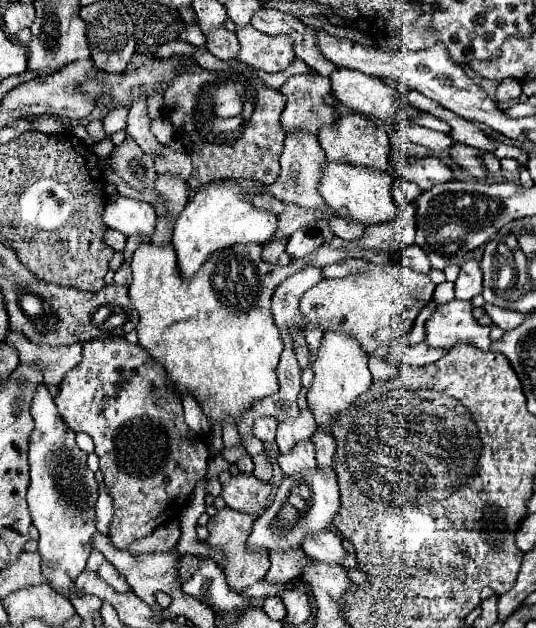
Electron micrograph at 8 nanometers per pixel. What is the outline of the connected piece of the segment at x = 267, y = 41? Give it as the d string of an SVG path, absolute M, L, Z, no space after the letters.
M246 24L236 26L236 38L240 42L236 60L256 70L276 74L280 70L286 70L294 60L294 42L284 34L266 36L252 24Z

